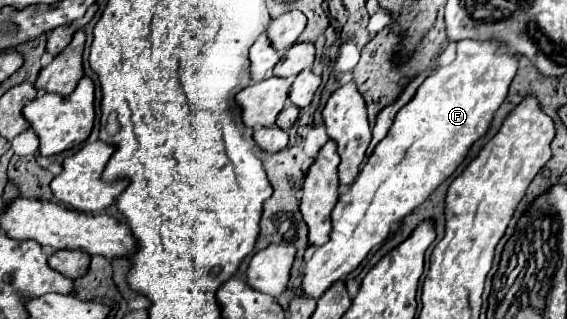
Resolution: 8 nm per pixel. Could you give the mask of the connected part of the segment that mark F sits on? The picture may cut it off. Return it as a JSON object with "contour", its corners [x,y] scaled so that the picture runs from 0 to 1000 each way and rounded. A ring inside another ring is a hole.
{"contour":[[[817,122],[817,129],[810,129],[806,135],[806,179],[802,179],[802,191],[799,197],[792,197],[792,204],[781,204],[781,210],[771,210],[757,241],[750,241],[750,254],[739,266],[739,279],[732,285],[732,298],[728,298],[728,310],[714,329],[714,335],[707,335],[704,342],[704,354],[697,361],[697,373],[693,373],[693,392],[690,392],[690,404],[686,404],[686,417],[683,417],[683,429],[675,436],[675,442],[668,442],[665,448],[665,461],[658,467],[658,480],[654,480],[654,492],[647,498],[647,511],[644,511],[644,524],[637,530],[637,542],[633,542],[633,555],[630,555],[630,567],[598,618],[598,630],[594,630],[594,643],[591,643],[591,655],[587,655],[587,668],[584,668],[584,705],[587,705],[587,718],[584,718],[584,730],[580,730],[580,755],[573,762],[573,768],[566,768],[566,774],[559,774],[556,781],[556,793],[549,799],[549,812],[538,824],[538,843],[534,843],[534,862],[531,862],[531,887],[520,900],[520,906],[527,906],[534,925],[541,925],[541,931],[552,931],[552,937],[563,937],[591,881],[598,881],[598,875],[605,875],[605,868],[612,868],[619,850],[626,850],[630,843],[630,831],[647,806],[647,793],[661,774],[661,768],[672,768],[679,749],[683,749],[683,737],[686,737],[686,712],[693,705],[693,699],[700,699],[704,687],[711,687],[711,680],[718,680],[735,643],[743,643],[806,524],[810,524],[810,511],[817,505],[817,492],[820,492],[820,480],[824,480],[824,467],[841,442],[841,436],[848,436],[855,417],[859,417],[859,398],[862,398],[862,386],[866,386],[866,373],[869,373],[869,354],[880,342],[880,329],[891,317],[891,304],[894,304],[894,279],[898,279],[898,260],[905,254],[905,241],[908,241],[908,229],[912,229],[912,185],[905,179],[905,172],[894,172],[891,160],[884,160],[880,154],[884,147],[884,135],[880,129],[866,129],[866,122],[859,122],[859,129],[841,129],[841,122]]]}

